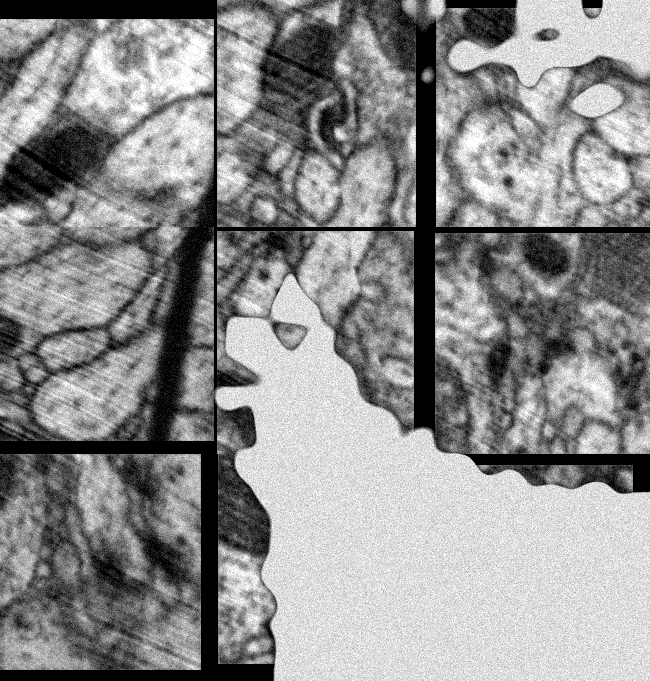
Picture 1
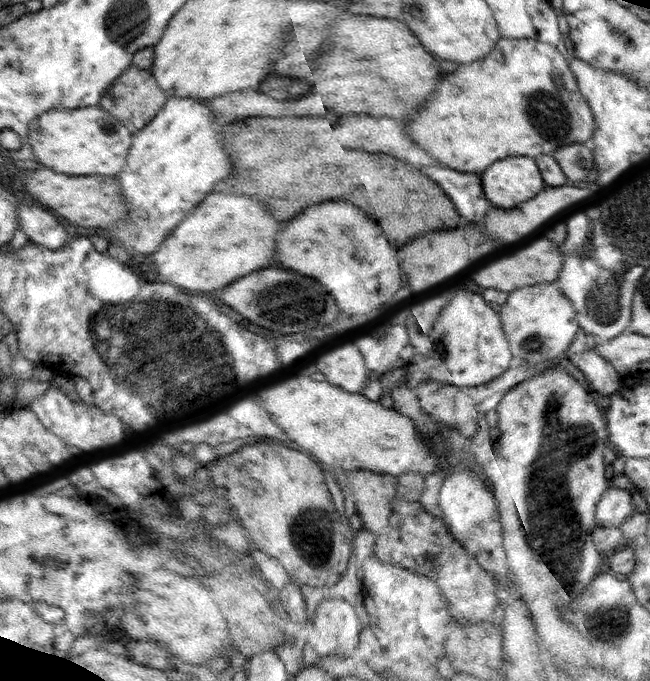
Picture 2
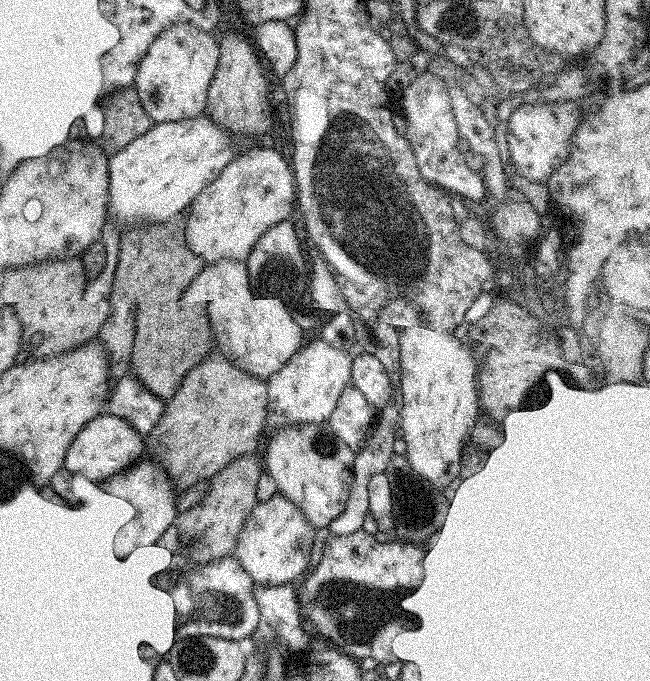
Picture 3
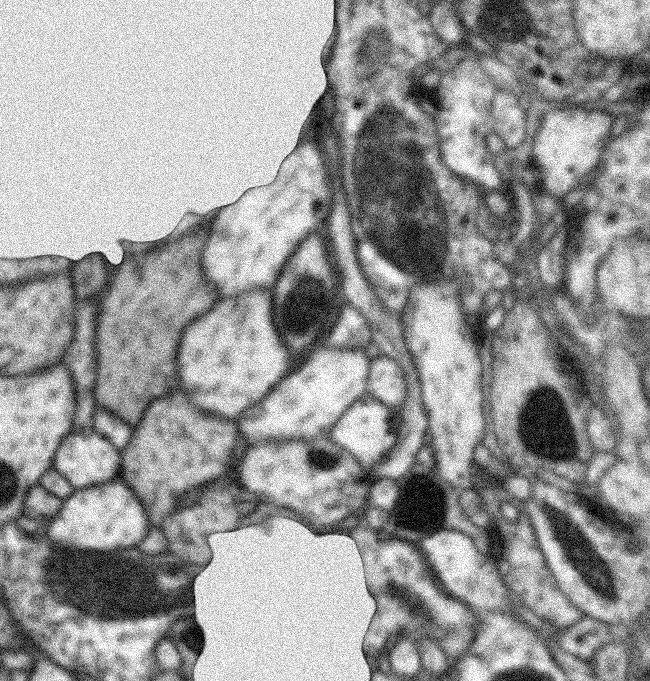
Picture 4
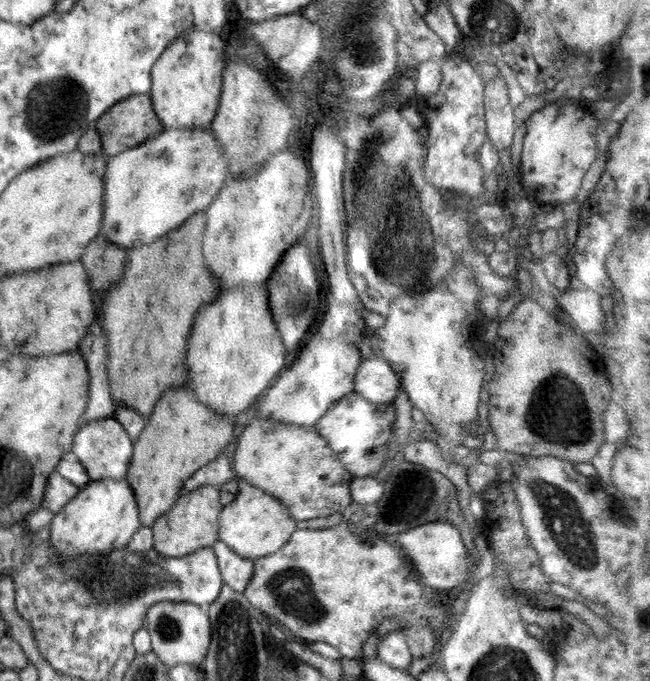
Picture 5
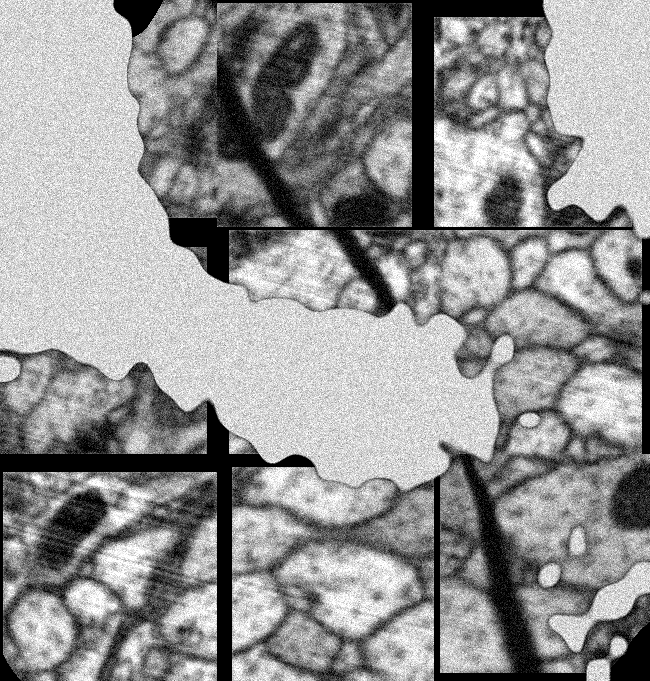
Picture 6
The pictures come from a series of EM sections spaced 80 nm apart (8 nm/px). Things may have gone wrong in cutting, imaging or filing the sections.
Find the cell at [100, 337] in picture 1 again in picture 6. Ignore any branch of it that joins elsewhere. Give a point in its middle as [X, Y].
[538, 440]

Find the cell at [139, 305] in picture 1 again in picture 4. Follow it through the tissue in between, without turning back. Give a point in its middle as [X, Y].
[113, 430]

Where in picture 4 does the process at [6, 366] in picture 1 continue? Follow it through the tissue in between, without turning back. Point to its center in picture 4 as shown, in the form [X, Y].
[41, 506]

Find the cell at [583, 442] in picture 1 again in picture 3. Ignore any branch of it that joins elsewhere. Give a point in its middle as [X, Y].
[538, 136]

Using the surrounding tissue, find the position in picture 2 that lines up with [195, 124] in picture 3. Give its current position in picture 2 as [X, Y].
[137, 171]

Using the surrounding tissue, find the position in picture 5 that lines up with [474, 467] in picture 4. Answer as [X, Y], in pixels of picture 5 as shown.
[469, 457]

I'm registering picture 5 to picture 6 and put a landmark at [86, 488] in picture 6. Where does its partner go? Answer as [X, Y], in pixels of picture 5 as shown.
[390, 62]

